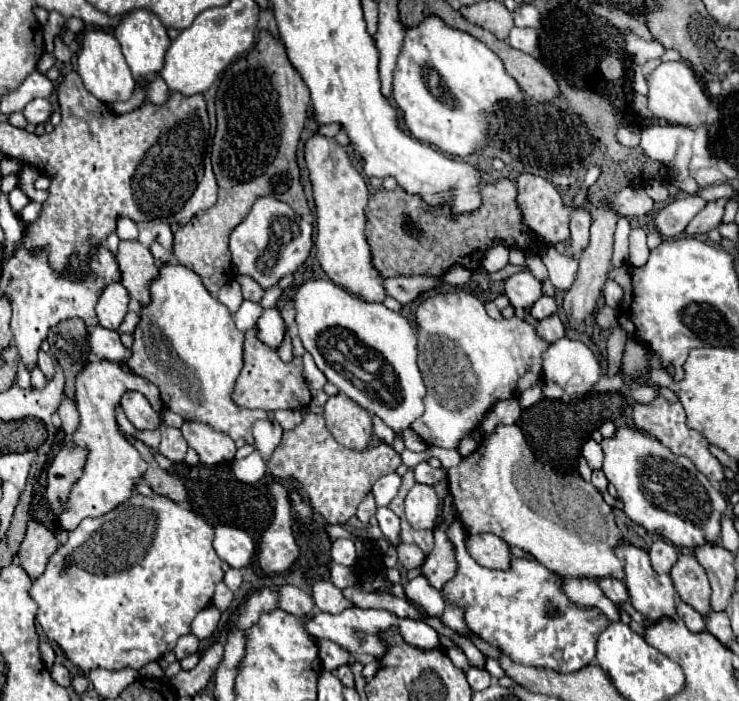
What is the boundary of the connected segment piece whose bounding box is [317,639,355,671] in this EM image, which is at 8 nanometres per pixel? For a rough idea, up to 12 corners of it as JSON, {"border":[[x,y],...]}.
{"border":[[317,639],[323,669],[335,671],[355,657],[333,641]]}

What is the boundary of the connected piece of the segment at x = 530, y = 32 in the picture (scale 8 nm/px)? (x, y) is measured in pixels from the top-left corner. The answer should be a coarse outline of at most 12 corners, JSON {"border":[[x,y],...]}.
{"border":[[513,27],[509,45],[533,53],[537,31],[529,27]]}

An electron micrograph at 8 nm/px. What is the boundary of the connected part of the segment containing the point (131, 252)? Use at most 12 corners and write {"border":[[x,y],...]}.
{"border":[[119,241],[121,283],[141,305],[157,277],[151,251],[139,241]]}

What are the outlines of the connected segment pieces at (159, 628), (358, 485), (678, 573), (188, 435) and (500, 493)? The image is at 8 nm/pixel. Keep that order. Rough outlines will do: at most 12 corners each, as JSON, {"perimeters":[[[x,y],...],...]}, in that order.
{"perimeters":[[[165,495],[85,519],[33,579],[83,671],[141,669],[223,579]],[[321,413],[283,433],[269,461],[327,523],[347,523],[401,465],[387,443],[353,451]],[[681,553],[669,575],[681,601],[705,617],[711,587],[707,573]],[[197,421],[181,433],[205,465],[235,459],[237,447],[227,433]],[[499,423],[447,469],[457,517],[557,575],[623,579],[611,507]]]}

